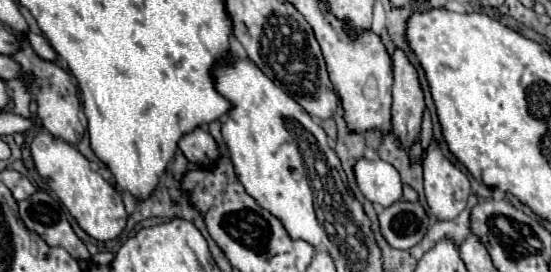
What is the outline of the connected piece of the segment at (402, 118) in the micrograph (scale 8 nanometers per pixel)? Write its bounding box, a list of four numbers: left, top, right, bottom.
[392,49,424,147]

